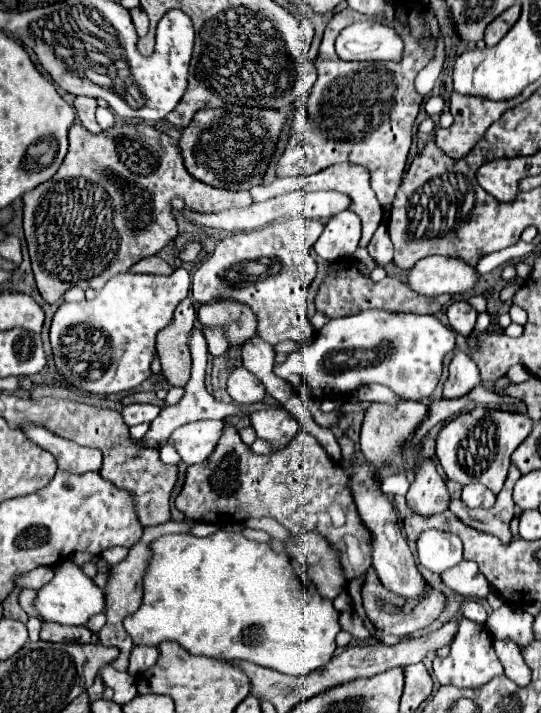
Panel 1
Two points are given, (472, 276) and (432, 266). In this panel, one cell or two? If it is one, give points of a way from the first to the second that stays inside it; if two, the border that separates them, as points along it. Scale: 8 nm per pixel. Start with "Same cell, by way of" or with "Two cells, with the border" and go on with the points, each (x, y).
Same cell, by way of (451, 270)

